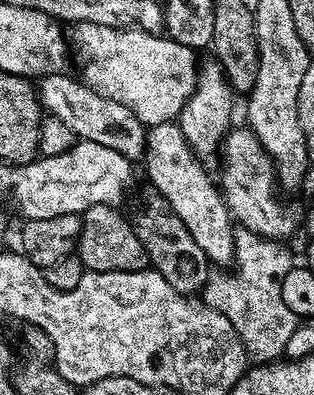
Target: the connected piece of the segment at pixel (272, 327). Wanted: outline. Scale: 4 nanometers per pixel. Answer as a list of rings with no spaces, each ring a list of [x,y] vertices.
[[[244,228],[238,229],[234,236],[234,274],[231,272],[217,272],[205,283],[203,291],[203,300],[211,308],[223,312],[227,320],[235,328],[235,332],[240,336],[241,343],[245,345],[245,353],[254,363],[264,364],[266,362],[278,361],[284,355],[287,348],[287,340],[291,340],[291,332],[295,332],[298,324],[298,316],[283,304],[283,276],[291,272],[295,265],[293,254],[288,250],[286,243],[272,238],[260,238],[250,230]]]

